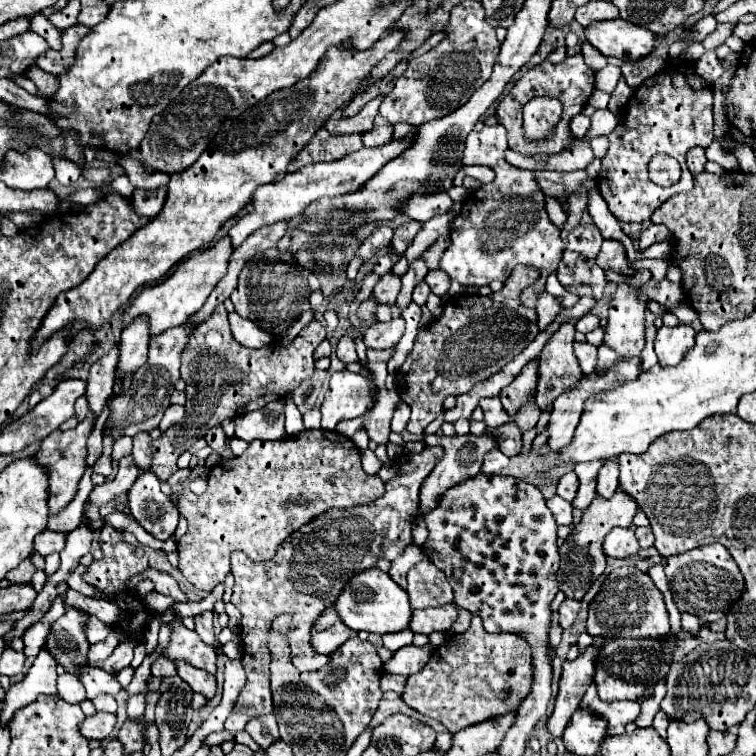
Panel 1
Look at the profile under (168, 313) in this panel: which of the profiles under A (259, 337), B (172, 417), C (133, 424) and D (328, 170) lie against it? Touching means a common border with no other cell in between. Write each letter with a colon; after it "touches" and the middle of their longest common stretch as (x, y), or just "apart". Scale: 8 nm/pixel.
A: apart
B: apart
C: touches (168, 329)
D: touches (232, 240)

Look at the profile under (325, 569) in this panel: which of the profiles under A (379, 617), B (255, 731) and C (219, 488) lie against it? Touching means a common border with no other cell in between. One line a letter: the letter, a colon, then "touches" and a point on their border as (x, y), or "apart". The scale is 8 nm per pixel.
A: touches (349, 581)
B: touches (261, 714)
C: touches (298, 529)

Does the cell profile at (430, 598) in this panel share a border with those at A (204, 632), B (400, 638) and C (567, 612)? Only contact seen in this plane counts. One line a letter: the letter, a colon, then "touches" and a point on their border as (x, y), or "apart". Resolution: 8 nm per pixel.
A: apart
B: apart
C: apart

